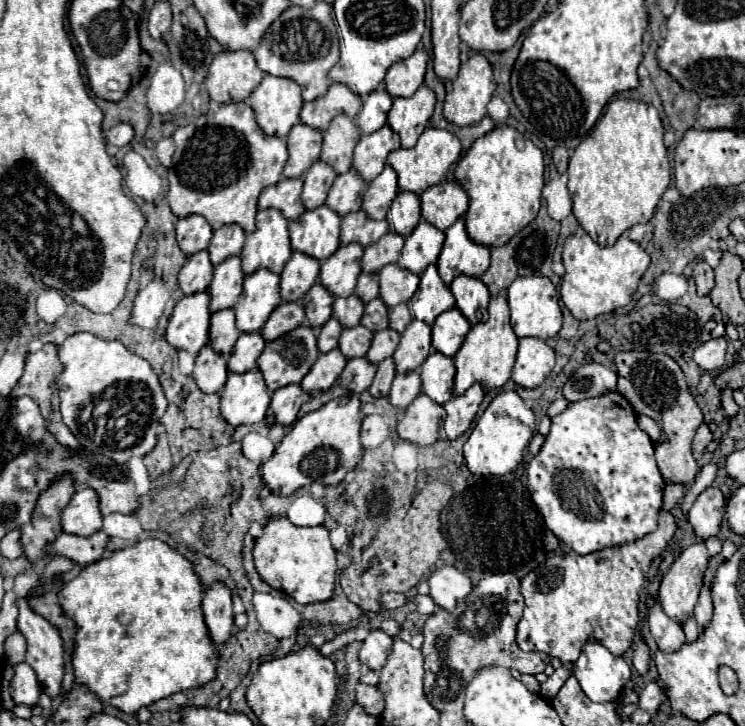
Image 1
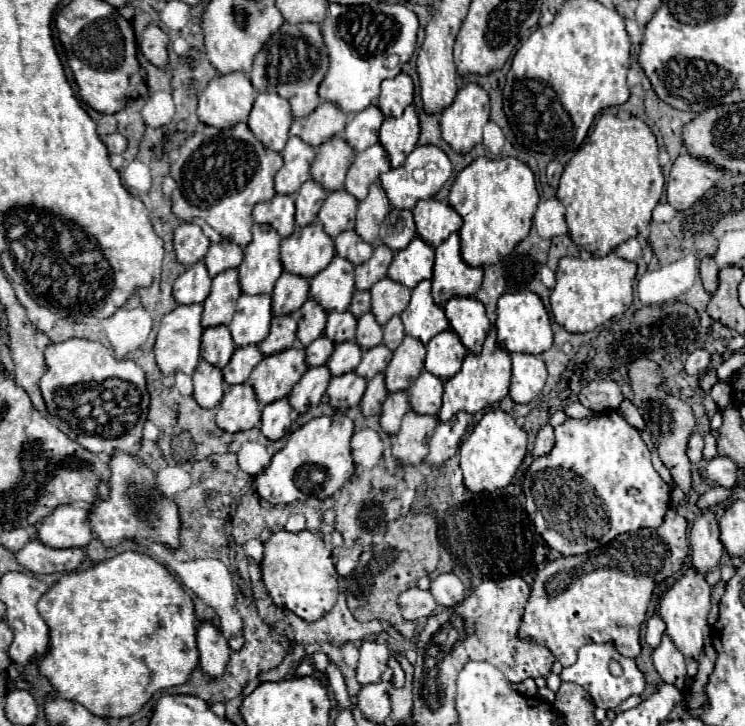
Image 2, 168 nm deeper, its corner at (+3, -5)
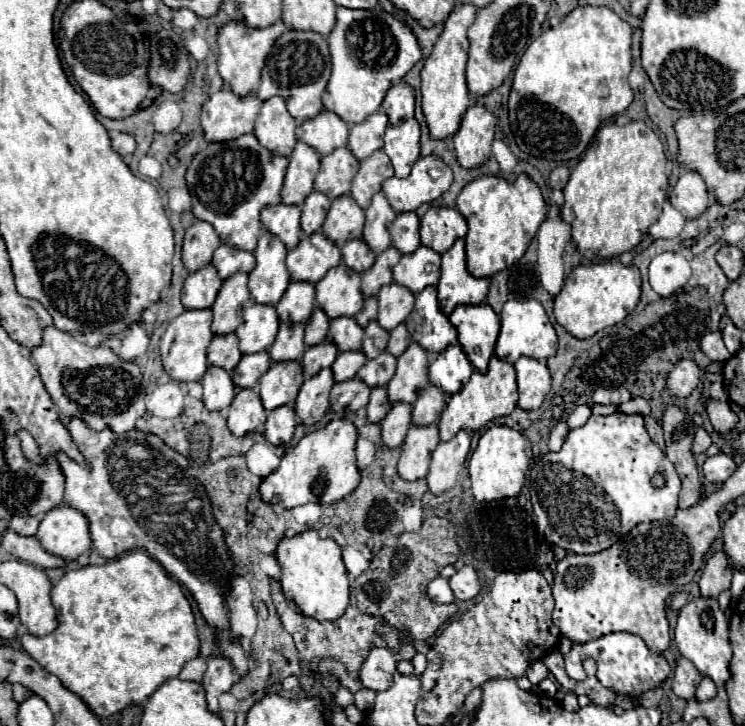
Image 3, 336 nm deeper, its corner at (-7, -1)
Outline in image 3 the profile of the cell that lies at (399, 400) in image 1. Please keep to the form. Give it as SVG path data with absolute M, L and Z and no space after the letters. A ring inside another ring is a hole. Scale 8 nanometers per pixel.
M395 402L393 408L389 410L389 414L385 416L385 420L381 422L383 428L383 442L389 448L401 446L401 442L405 440L405 434L411 426L411 410L413 406L407 402Z

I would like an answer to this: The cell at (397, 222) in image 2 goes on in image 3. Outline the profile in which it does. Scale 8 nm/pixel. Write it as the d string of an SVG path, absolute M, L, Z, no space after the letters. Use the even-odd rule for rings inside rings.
M415 212L397 214L395 222L389 226L391 246L395 246L401 254L411 254L421 246L419 240L419 216Z

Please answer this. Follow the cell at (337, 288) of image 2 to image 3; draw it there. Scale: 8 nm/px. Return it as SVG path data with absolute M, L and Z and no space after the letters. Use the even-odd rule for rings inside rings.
M343 262L331 268L323 280L315 284L317 304L329 316L355 316L363 308L361 274Z

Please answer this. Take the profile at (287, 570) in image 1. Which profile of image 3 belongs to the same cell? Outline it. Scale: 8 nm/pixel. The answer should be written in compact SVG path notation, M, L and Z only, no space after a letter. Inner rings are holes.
M305 530L293 538L283 538L275 550L281 566L283 594L295 602L295 606L315 620L335 620L349 604L349 580L341 560L341 548L333 538L321 538L317 530Z

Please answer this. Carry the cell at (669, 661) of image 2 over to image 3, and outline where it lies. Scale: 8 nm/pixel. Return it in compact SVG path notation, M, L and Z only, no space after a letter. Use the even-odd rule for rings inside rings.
M679 656L677 666L675 666L675 674L673 674L673 692L679 698L689 700L695 694L699 682L701 682L701 674L699 674L699 670L695 670L693 662Z

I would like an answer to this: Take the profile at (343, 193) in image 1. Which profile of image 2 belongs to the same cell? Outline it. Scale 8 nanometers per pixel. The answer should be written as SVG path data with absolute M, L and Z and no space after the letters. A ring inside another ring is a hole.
M337 190L327 196L319 210L319 222L323 224L325 232L335 238L345 230L353 230L357 214L357 200L347 190Z

